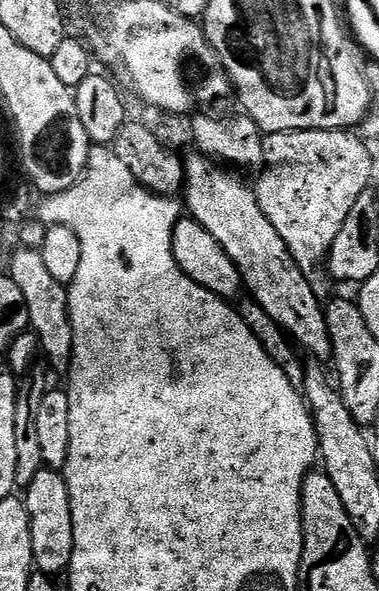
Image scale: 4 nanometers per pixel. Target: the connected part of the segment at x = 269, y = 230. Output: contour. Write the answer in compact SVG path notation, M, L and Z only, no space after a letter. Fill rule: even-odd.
M193 154L185 160L184 207L227 250L227 258L239 270L244 291L271 316L289 340L302 353L310 352L314 361L328 361L333 347L327 334L323 300L316 296L311 282L296 264L287 242L263 214L256 191L237 176L240 175L236 171L218 161Z

